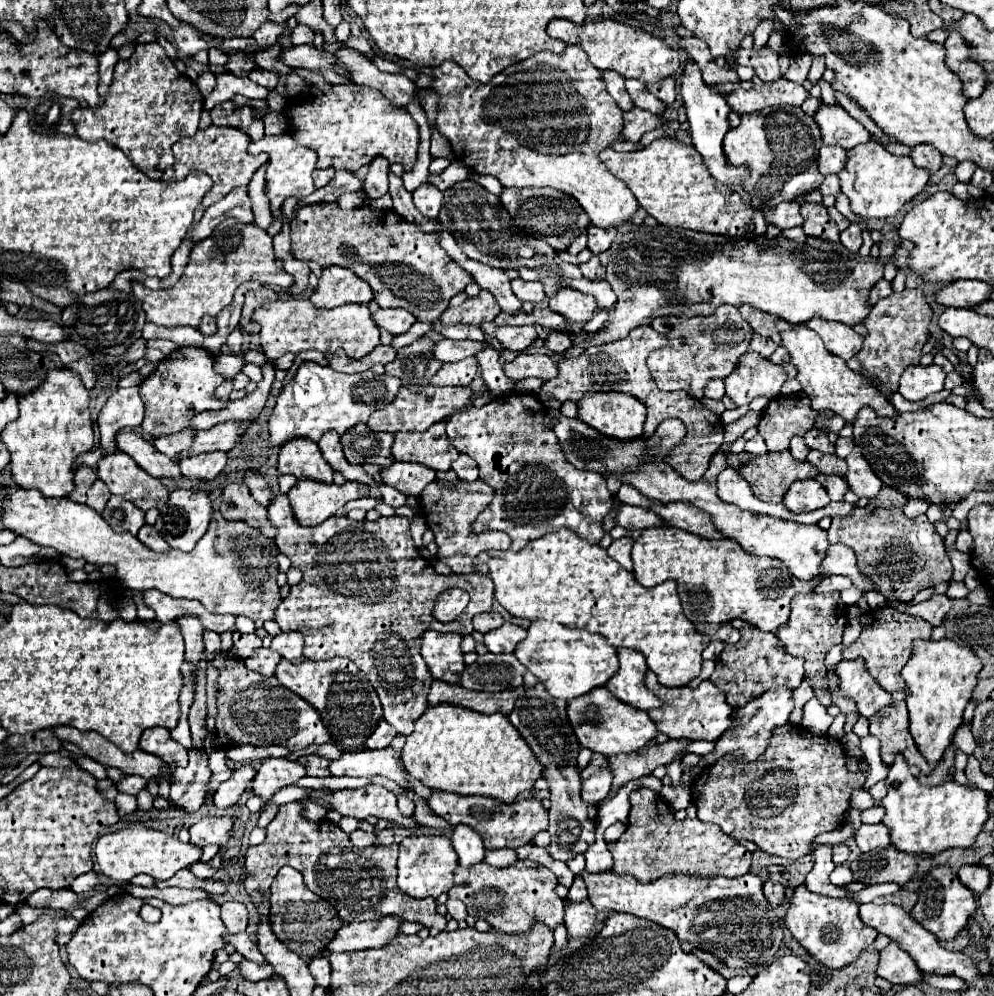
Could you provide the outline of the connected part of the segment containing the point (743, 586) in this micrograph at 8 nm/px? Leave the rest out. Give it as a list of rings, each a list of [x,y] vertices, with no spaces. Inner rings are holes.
[[[672,526],[644,530],[632,546],[632,560],[634,578],[642,586],[652,588],[664,580],[674,580],[678,584],[684,616],[690,622],[728,624],[740,618],[752,626],[758,626],[762,632],[776,632],[778,626],[786,624],[790,600],[800,592],[812,592],[816,584],[828,576],[848,576],[853,585],[862,591],[874,588],[870,578],[858,570],[854,551],[843,544],[830,545],[821,564],[820,576],[810,582],[792,578],[786,566],[782,566],[782,562],[776,558],[754,558],[746,554],[732,538],[726,538],[726,542],[706,542],[696,534]]]

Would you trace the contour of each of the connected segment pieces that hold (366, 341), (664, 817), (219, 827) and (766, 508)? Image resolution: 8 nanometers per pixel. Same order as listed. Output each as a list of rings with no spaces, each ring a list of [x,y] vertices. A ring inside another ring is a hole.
[[[300,298],[262,300],[252,320],[262,326],[260,344],[264,354],[272,360],[278,360],[288,352],[294,354],[300,354],[304,350],[336,352],[338,348],[342,348],[350,358],[360,360],[380,344],[378,326],[374,326],[370,310],[366,306],[338,306],[332,310],[322,310],[316,308],[310,300]]]
[[[648,788],[634,790],[630,794],[630,804],[626,831],[618,842],[608,844],[614,856],[612,870],[616,874],[630,874],[640,882],[654,882],[654,878],[666,874],[722,874],[726,878],[738,878],[750,870],[752,854],[716,824],[706,824],[698,818],[676,820],[670,806]]]
[[[206,816],[190,828],[190,844],[204,848],[206,844],[224,846],[228,842],[228,832],[232,830],[232,818],[212,818]]]
[[[726,468],[718,476],[718,496],[722,502],[734,504],[742,510],[750,510],[756,514],[768,514],[768,516],[778,516],[778,518],[788,518],[788,510],[782,504],[768,504],[758,500],[748,482],[738,474],[734,468]]]

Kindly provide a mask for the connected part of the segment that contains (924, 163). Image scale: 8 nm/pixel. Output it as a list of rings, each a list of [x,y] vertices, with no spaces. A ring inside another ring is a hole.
[[[922,144],[922,146],[914,146],[910,158],[914,160],[916,166],[928,170],[930,174],[938,172],[940,166],[942,166],[942,154],[940,154],[938,150],[934,150],[932,146],[926,146],[926,144]]]

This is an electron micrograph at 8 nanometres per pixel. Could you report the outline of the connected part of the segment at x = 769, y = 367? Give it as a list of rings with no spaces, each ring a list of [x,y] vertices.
[[[746,352],[738,358],[734,372],[724,380],[726,396],[736,404],[750,404],[756,396],[766,396],[768,400],[780,394],[782,384],[788,380],[782,366],[772,364],[760,354]]]

